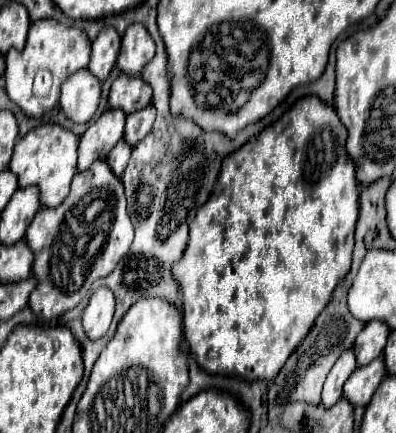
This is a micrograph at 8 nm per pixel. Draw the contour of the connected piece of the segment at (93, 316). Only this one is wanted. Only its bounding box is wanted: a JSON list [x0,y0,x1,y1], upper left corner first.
[83,288,115,340]

